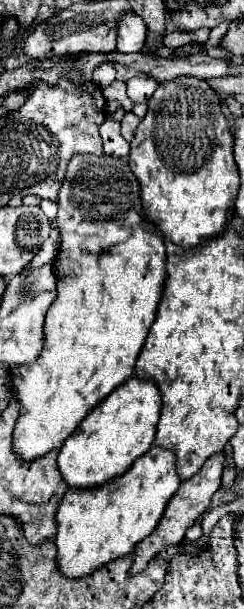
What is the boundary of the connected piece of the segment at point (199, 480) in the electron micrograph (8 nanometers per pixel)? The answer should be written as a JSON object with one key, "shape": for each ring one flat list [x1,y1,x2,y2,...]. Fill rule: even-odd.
{"shape":[[215,454,211,456,211,460,207,460,207,464,203,464,203,468,191,478,191,480,185,480,181,482,177,494,169,500,167,508,165,508,165,514,161,518,161,522,157,524,155,532,151,532,151,536,147,536,147,540,143,540,143,544,137,544,135,550,133,550,133,566,131,566,131,576,135,576,137,572,141,572,147,562,151,558,155,558,161,550,169,548,169,546,177,546,183,542,185,538,185,532,187,528,191,528,209,508,209,502,211,502,211,496,219,490,221,486,221,472,225,468,225,454]]}

